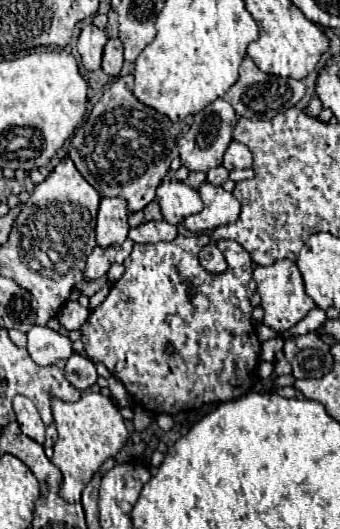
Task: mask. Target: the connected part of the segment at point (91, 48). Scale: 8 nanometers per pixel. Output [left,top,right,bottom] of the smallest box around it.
[78,25,108,71]

